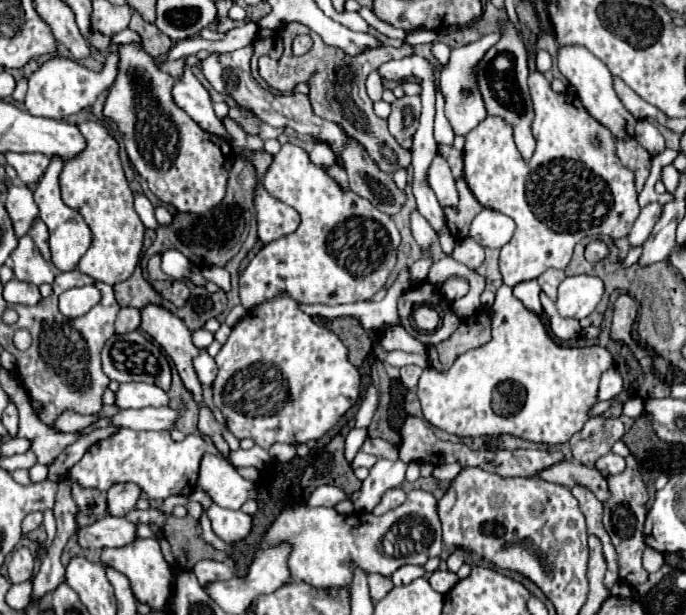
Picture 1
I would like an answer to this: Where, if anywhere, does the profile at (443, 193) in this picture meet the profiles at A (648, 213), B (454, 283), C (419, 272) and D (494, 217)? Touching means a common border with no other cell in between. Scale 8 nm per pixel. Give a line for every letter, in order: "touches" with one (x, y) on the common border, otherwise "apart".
A: apart
B: apart
C: apart
D: apart

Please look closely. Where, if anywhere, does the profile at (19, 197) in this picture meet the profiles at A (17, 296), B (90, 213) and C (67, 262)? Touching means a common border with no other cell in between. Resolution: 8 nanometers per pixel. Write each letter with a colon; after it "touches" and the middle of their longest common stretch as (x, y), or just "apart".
A: apart
B: apart
C: touches (35, 203)

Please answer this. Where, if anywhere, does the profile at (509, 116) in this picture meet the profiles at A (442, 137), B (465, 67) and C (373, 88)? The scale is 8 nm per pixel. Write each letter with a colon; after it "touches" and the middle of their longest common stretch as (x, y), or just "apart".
A: apart
B: touches (475, 76)
C: apart

